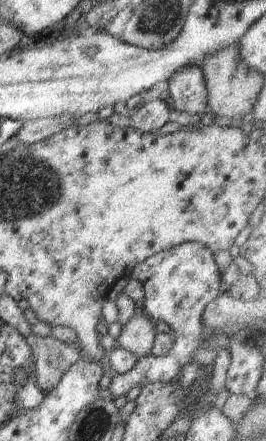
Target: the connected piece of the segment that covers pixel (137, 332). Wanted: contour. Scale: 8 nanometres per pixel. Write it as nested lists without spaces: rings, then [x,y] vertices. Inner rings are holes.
[[[138,312],[121,327],[117,345],[131,351],[139,360],[151,354],[155,339],[155,322],[142,312]]]

